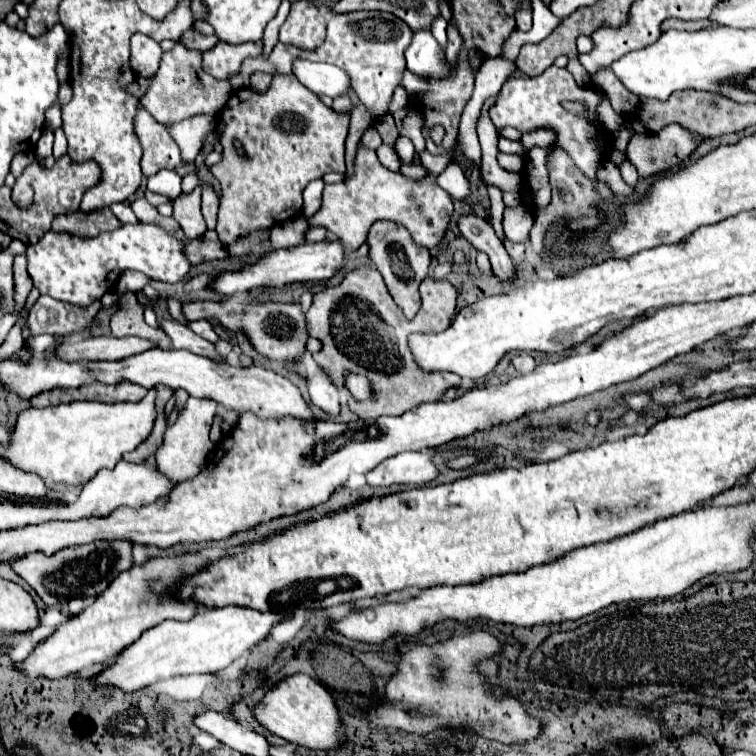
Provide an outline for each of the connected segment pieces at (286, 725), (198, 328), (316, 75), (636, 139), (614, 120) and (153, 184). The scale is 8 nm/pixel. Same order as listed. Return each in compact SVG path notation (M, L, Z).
M294 674L268 692L268 696L256 706L256 720L276 736L306 748L340 750L346 744L346 728L340 720L340 708L334 694L306 674Z
M196 320L196 322L192 322L192 324L190 324L190 328L192 328L198 336L206 338L206 340L208 340L208 342L212 342L212 344L220 342L220 336L216 334L216 330L214 330L212 322L206 322L206 320Z
M294 60L292 72L298 76L298 80L306 88L310 88L318 96L338 98L352 90L352 82L348 80L348 74L342 72L342 68L336 68L332 64L314 64L308 60Z
M668 124L656 136L632 136L626 156L636 166L638 176L646 178L678 166L698 146L700 140L692 132L684 132L680 124Z
M604 100L600 106L598 106L598 114L600 114L600 120L604 122L604 128L608 130L612 130L612 132L616 132L616 130L620 130L620 120L622 120L622 116L618 116L614 110L612 110L612 106L608 104L608 100Z
M160 170L148 178L148 190L162 194L180 194L180 176L174 170Z

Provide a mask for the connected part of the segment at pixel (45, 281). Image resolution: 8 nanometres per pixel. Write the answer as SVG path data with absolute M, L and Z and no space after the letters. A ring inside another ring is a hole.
M144 222L122 224L114 232L100 232L94 238L80 238L66 230L50 230L40 238L40 242L28 246L28 274L42 294L70 304L88 306L112 290L120 272L128 268L168 284L180 282L190 270L182 240L188 240L182 230L170 234L156 224Z

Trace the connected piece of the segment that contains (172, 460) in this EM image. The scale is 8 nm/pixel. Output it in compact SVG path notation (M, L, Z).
M190 398L182 410L182 414L178 416L176 424L172 428L166 428L164 434L164 444L160 446L160 450L156 452L156 464L158 468L170 476L176 482L184 482L192 476L196 476L204 464L208 464L208 460L212 458L214 452L214 444L208 438L212 420L216 416L218 404L214 400L196 400Z

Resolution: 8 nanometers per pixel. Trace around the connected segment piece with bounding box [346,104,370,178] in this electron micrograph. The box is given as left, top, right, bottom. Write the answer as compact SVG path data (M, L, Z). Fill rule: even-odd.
M362 104L352 108L352 114L350 114L350 132L348 132L348 138L346 138L346 178L352 178L356 146L360 142L360 136L364 134L364 130L370 124L368 120L370 120L370 114L368 114L368 110Z

